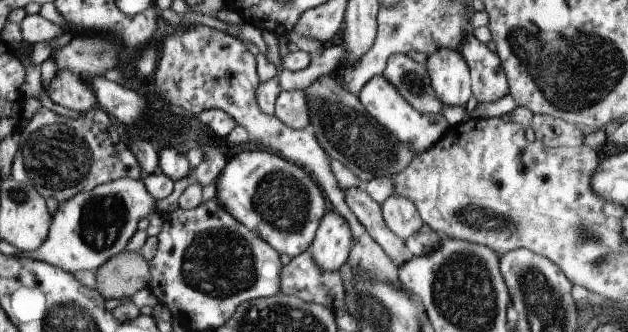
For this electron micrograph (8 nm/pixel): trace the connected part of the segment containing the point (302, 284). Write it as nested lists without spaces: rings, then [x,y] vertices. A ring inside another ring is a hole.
[[[310,250],[303,251],[290,258],[280,270],[279,293],[297,297],[302,301],[320,304],[331,310],[338,310],[346,305],[346,292],[336,270],[324,271],[313,259]]]

